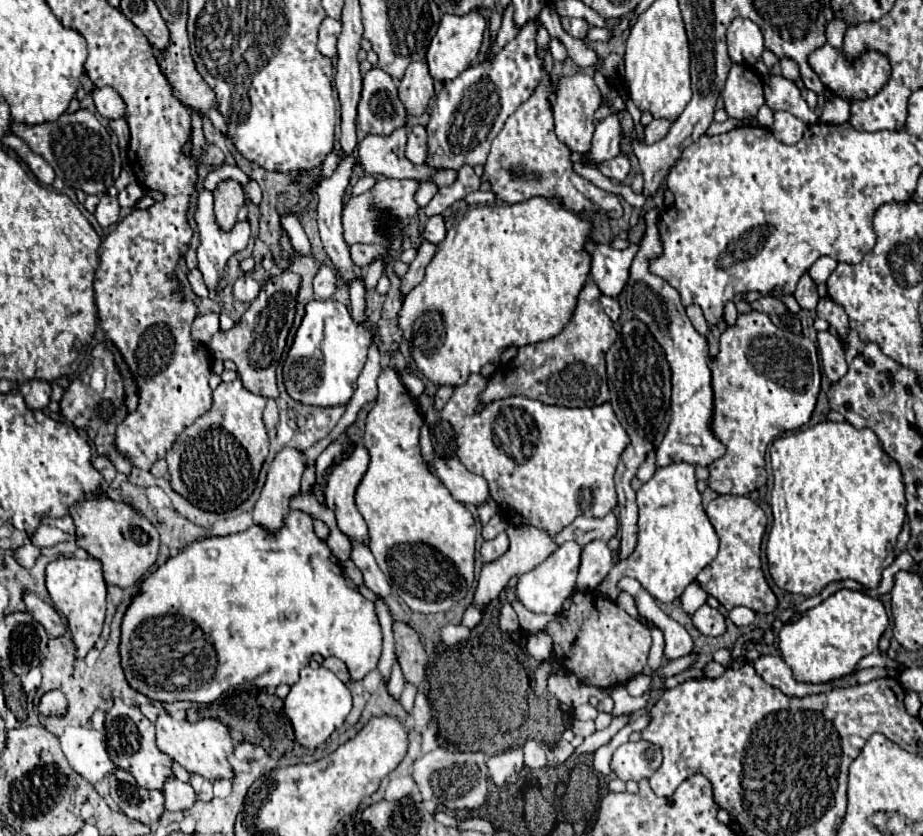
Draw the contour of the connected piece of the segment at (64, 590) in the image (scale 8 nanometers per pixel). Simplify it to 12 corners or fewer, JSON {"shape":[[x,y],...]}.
{"shape":[[93,557],[55,559],[45,585],[83,659],[105,619]]}

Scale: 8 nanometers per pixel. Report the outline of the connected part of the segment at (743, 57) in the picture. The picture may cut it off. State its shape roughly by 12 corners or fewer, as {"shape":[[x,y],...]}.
{"shape":[[743,17],[727,29],[729,57],[751,67],[763,53],[761,29]]}

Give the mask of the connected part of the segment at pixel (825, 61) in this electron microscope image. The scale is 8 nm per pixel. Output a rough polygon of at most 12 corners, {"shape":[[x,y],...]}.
{"shape":[[829,43],[809,65],[829,91],[849,103],[881,91],[891,75],[879,51],[857,63]]}

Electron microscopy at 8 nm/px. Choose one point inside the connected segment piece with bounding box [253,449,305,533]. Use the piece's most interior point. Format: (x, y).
(285, 472)

